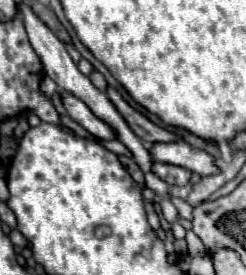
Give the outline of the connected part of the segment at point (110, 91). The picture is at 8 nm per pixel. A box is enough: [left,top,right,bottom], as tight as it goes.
[107,88,181,144]

